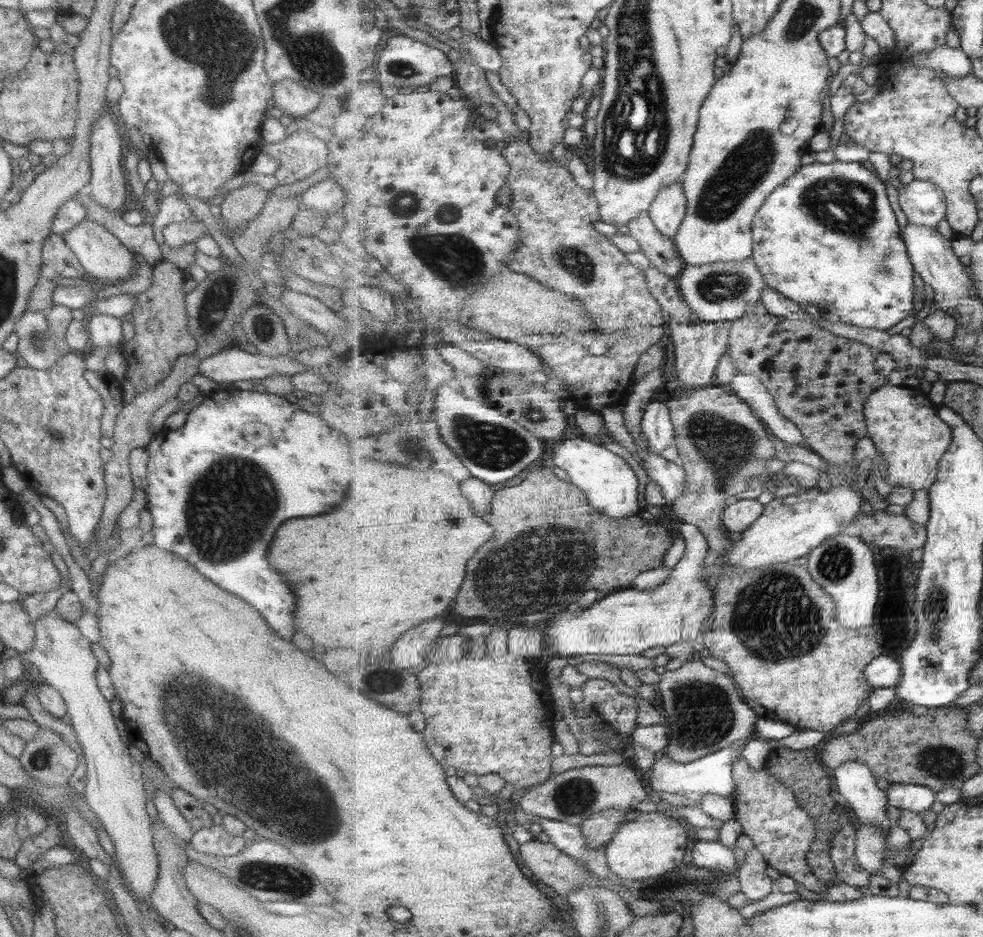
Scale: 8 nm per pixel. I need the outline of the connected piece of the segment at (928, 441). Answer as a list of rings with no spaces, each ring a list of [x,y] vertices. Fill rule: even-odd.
[[[909,381],[905,385],[886,384],[880,390],[876,390],[867,402],[866,418],[869,428],[869,436],[876,444],[876,448],[884,456],[882,461],[886,464],[885,474],[883,475],[892,487],[904,487],[912,489],[914,492],[930,491],[938,480],[940,474],[940,462],[942,462],[950,446],[954,444],[954,429],[950,423],[940,417],[939,409],[934,406],[934,401],[930,394],[924,391],[911,390]]]

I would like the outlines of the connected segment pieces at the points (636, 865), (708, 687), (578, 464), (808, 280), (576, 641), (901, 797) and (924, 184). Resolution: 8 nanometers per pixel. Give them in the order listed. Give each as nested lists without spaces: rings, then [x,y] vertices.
[[[667,811],[642,812],[639,820],[622,826],[606,848],[612,870],[624,879],[648,880],[658,878],[688,862],[694,836],[691,829]]]
[[[697,656],[679,669],[665,672],[659,687],[672,736],[666,754],[670,761],[681,764],[700,761],[759,731],[761,716],[751,704],[744,702],[740,686],[731,675],[706,666],[701,657]]]
[[[585,436],[577,439],[564,439],[559,444],[552,444],[552,458],[556,466],[568,472],[570,480],[582,488],[588,496],[590,506],[598,508],[602,514],[612,518],[626,518],[626,516],[640,515],[643,492],[642,472],[633,461],[612,452],[602,442],[596,442]]]
[[[842,162],[833,163],[812,163],[804,165],[799,173],[796,173],[790,181],[786,181],[772,196],[762,208],[761,213],[757,215],[755,221],[755,254],[754,259],[758,263],[759,270],[764,274],[770,287],[776,288],[788,298],[802,303],[804,309],[813,304],[822,310],[822,313],[832,312],[841,317],[841,320],[848,324],[855,324],[860,327],[876,329],[879,331],[892,330],[900,322],[904,322],[914,310],[916,310],[916,276],[917,269],[912,261],[911,252],[904,239],[902,226],[898,224],[898,214],[894,212],[894,206],[888,196],[888,188],[884,180],[874,172],[868,164],[860,162]]]
[[[682,522],[679,534],[687,540],[686,556],[675,566],[666,583],[653,591],[626,589],[611,595],[604,595],[590,610],[570,612],[554,618],[551,624],[539,626],[544,631],[544,647],[554,653],[552,656],[576,657],[581,654],[642,654],[650,648],[668,647],[682,641],[698,642],[704,639],[708,630],[708,617],[716,610],[717,591],[706,581],[706,558],[710,558],[711,546],[703,530],[692,523]]]
[[[890,783],[888,788],[890,804],[903,810],[924,813],[938,802],[938,793],[934,788],[922,784],[896,784]]]
[[[916,179],[899,188],[903,211],[913,224],[937,229],[942,220],[948,220],[947,195],[935,182]]]

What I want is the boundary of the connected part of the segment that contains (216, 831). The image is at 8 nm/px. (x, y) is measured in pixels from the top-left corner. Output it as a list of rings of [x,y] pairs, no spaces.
[[[214,825],[194,832],[189,844],[204,854],[234,856],[244,850],[249,842],[243,836],[230,835],[222,825]]]

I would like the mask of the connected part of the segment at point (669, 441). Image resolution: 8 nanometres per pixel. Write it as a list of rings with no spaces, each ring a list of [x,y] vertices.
[[[652,398],[642,426],[644,426],[646,440],[654,453],[664,452],[674,444],[674,440],[677,440],[672,408],[668,408],[667,402]]]

